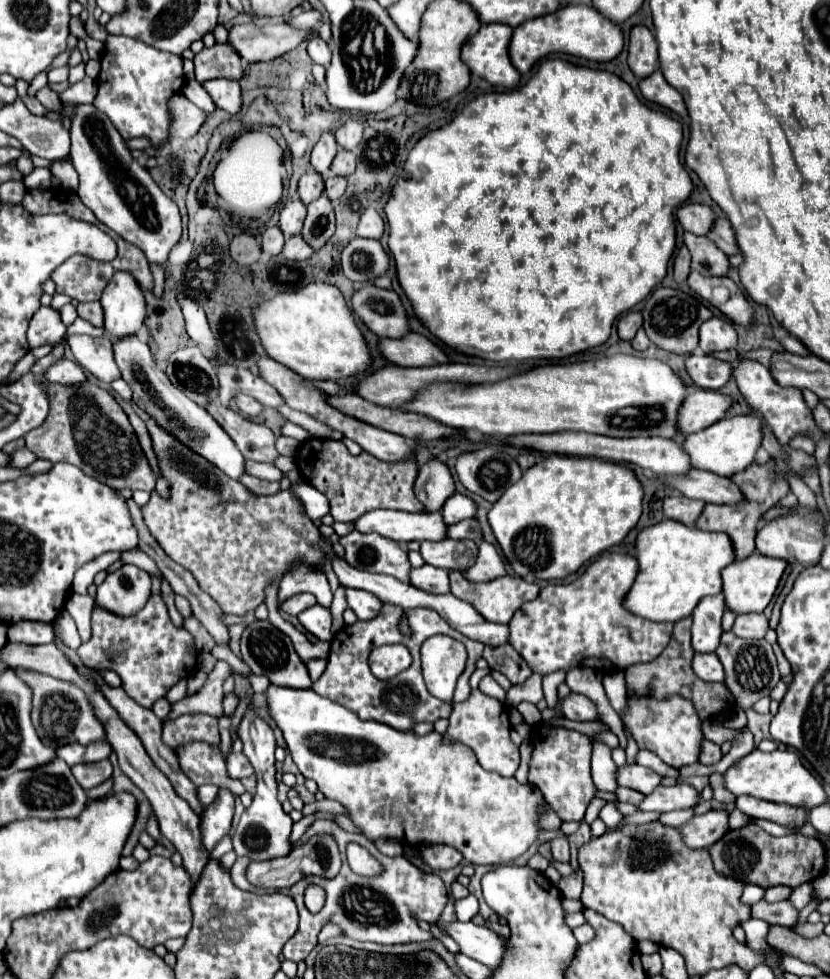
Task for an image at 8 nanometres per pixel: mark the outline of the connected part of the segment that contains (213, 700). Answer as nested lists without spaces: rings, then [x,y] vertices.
[[[216,661],[214,671],[208,675],[204,687],[202,687],[196,695],[184,697],[182,701],[174,703],[168,719],[180,717],[180,715],[184,715],[184,713],[210,713],[210,715],[214,715],[214,717],[220,717],[220,715],[224,713],[224,707],[222,707],[222,699],[224,699],[222,685],[224,685],[224,681],[226,681],[232,673],[234,673],[234,671],[232,671],[230,663],[226,663],[226,661]]]

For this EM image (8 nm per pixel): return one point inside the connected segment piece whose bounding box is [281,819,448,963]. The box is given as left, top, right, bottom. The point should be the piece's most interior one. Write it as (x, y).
(386, 908)

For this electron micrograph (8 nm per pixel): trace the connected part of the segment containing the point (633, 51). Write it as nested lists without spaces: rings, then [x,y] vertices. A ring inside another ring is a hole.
[[[634,25],[630,31],[628,45],[628,65],[638,79],[648,77],[658,65],[656,39],[646,25]]]

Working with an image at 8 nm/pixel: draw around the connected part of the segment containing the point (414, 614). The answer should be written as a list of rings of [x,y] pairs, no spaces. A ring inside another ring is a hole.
[[[382,605],[378,617],[370,619],[370,621],[356,621],[354,625],[344,625],[332,639],[332,647],[330,647],[330,655],[328,655],[328,667],[322,673],[322,677],[312,685],[312,689],[322,695],[322,697],[330,697],[332,701],[344,705],[346,709],[354,711],[360,719],[374,719],[378,723],[386,723],[394,729],[406,731],[412,729],[416,723],[420,721],[436,721],[438,717],[450,717],[450,703],[444,703],[440,699],[436,699],[434,695],[428,693],[424,681],[422,681],[422,669],[420,669],[420,645],[424,639],[442,633],[442,635],[450,635],[458,641],[462,641],[468,649],[468,663],[464,673],[458,679],[458,687],[454,691],[454,701],[464,701],[470,695],[470,687],[468,687],[468,677],[472,675],[472,671],[476,669],[476,661],[482,657],[482,649],[484,645],[480,641],[472,641],[468,637],[462,637],[462,633],[458,633],[456,629],[450,629],[450,625],[446,625],[446,621],[442,621],[442,617],[438,617],[438,613],[434,613],[432,609],[398,609],[398,605]],[[406,615],[410,629],[412,629],[412,637],[406,639],[400,629],[398,629],[398,621],[400,617]],[[400,643],[404,645],[410,655],[412,655],[412,665],[398,673],[394,679],[390,681],[380,681],[370,673],[368,667],[368,655],[374,651],[374,647],[382,647],[382,645],[394,645]]]

